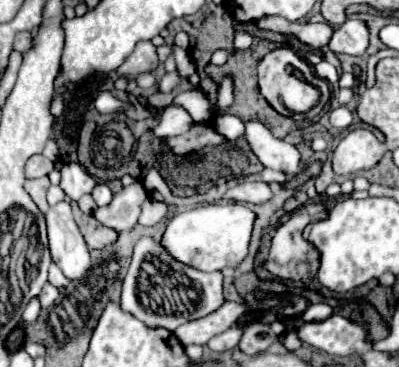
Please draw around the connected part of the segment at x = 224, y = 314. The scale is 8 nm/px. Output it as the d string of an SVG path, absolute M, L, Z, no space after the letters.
M224 302L218 310L212 314L198 318L196 322L186 322L174 330L174 336L180 340L180 344L198 344L204 346L208 344L210 338L216 334L228 330L242 314L246 312L244 304L238 302Z

